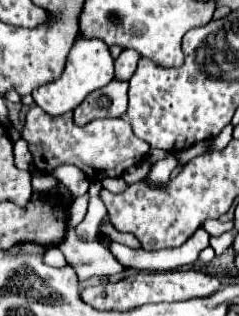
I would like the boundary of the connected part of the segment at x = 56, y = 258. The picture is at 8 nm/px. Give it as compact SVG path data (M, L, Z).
M57 247L47 250L43 255L43 261L45 264L55 268L60 268L66 265L65 257Z

